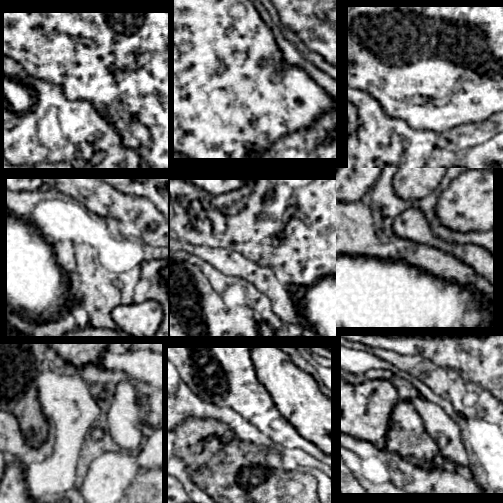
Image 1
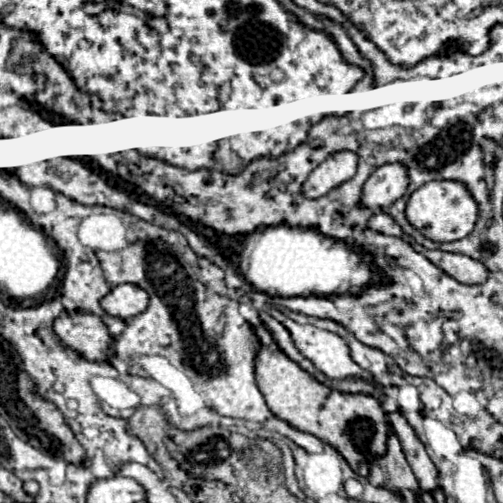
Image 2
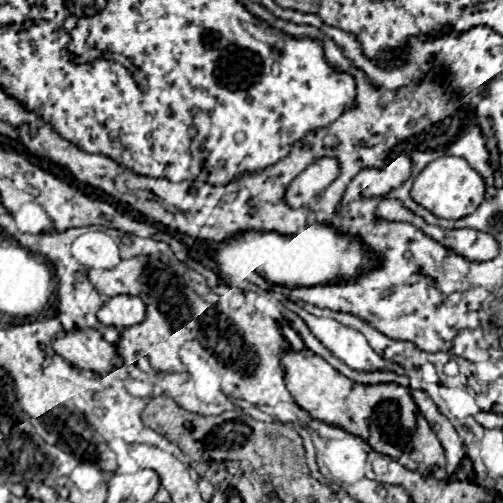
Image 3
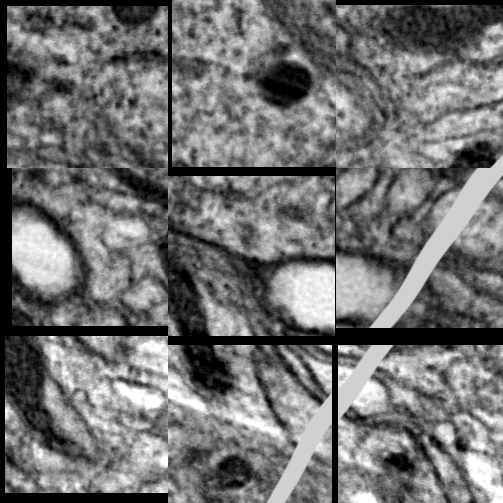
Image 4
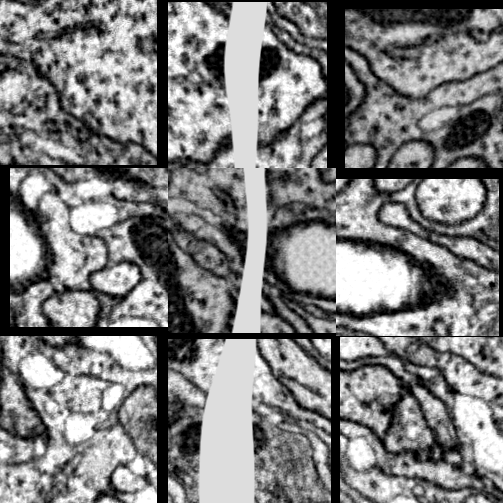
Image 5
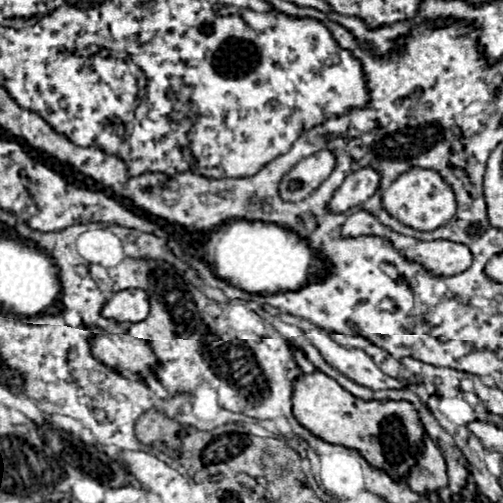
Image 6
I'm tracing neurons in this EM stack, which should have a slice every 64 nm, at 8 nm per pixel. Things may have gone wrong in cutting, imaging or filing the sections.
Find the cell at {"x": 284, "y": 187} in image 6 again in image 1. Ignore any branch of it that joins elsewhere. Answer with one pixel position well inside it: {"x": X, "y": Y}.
{"x": 361, "y": 171}

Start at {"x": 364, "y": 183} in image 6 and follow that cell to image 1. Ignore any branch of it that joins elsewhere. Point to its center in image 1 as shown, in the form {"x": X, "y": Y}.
{"x": 419, "y": 176}

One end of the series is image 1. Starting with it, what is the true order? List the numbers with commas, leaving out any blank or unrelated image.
1, 5, 4, 2, 3, 6

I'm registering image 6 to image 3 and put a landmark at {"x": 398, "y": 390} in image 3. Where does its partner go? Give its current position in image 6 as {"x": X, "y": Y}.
{"x": 398, "y": 400}

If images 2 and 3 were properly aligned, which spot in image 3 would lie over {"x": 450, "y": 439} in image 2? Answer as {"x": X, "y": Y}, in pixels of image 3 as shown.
{"x": 472, "y": 403}

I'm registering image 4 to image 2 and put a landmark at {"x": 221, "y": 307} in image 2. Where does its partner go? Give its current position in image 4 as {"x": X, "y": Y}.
{"x": 234, "y": 328}

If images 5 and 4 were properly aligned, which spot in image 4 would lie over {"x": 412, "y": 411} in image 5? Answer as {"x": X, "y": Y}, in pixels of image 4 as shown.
{"x": 424, "y": 463}

